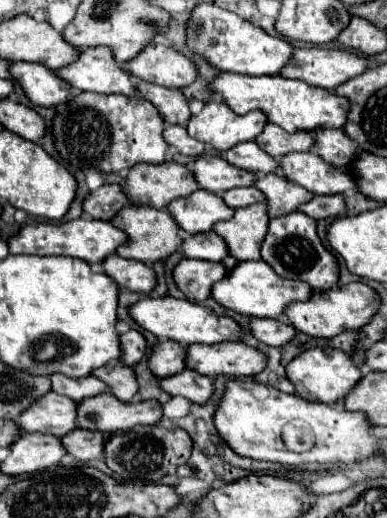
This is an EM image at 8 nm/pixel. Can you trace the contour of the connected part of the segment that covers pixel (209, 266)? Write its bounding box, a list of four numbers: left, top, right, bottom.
[175,259,227,301]

